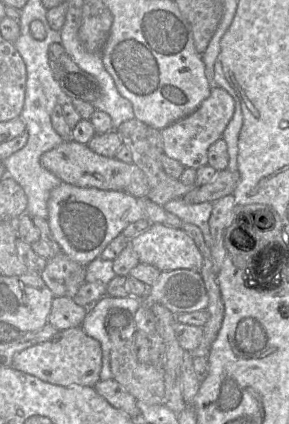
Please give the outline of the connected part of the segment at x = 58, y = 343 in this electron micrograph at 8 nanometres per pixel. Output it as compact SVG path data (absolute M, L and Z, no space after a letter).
M78 326L59 331L51 339L22 350L14 356L11 367L55 385L94 387L100 380L102 347Z

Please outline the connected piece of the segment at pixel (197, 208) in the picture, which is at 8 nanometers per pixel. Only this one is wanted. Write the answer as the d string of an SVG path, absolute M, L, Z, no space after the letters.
M175 199L163 205L163 208L179 217L183 222L197 226L202 231L207 246L209 248L212 246L212 237L209 227L209 218L213 208L212 202L189 204L181 199Z

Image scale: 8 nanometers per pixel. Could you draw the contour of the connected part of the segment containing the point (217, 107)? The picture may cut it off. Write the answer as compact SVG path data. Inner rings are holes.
M212 85L210 95L190 115L161 130L164 154L184 167L198 169L208 164L208 149L218 139L233 117L235 102L224 89Z

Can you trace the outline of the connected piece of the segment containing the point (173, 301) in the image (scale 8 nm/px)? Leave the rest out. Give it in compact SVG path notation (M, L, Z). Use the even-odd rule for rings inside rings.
M176 269L161 272L142 302L159 303L178 315L207 309L208 294L198 271Z

